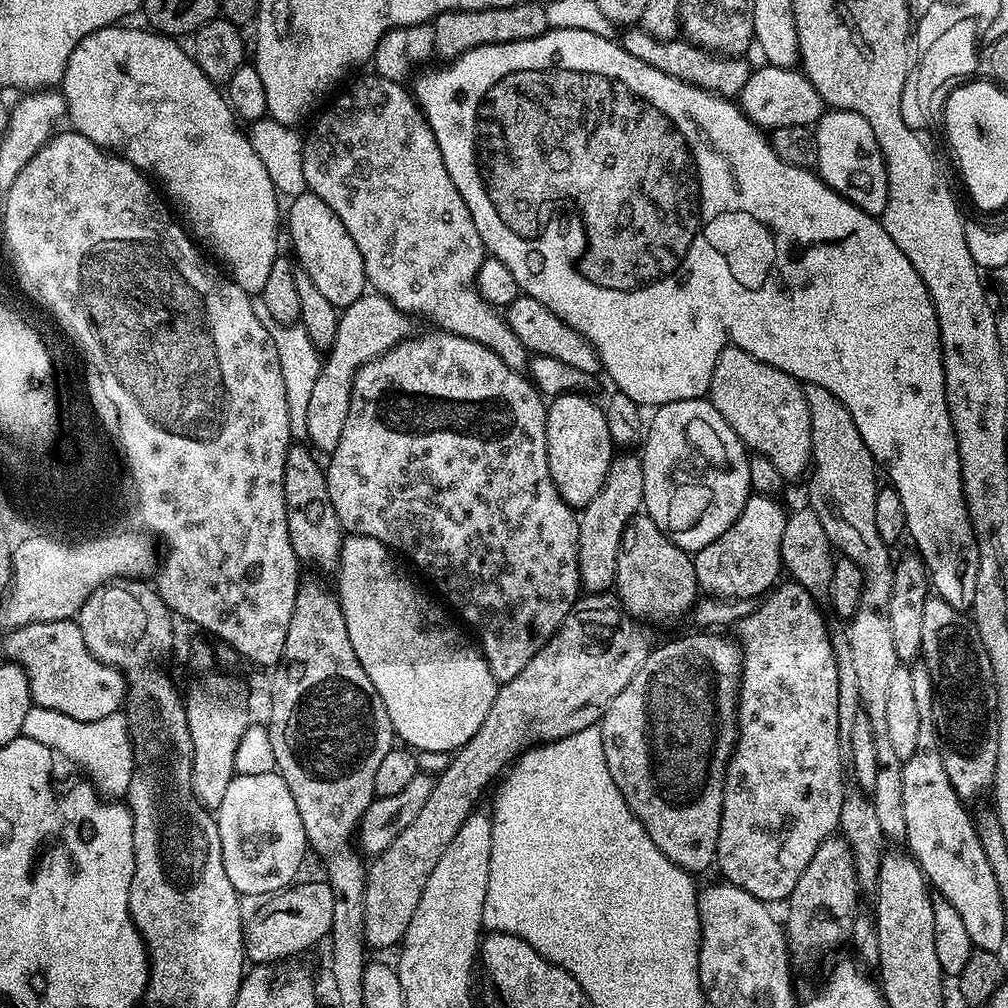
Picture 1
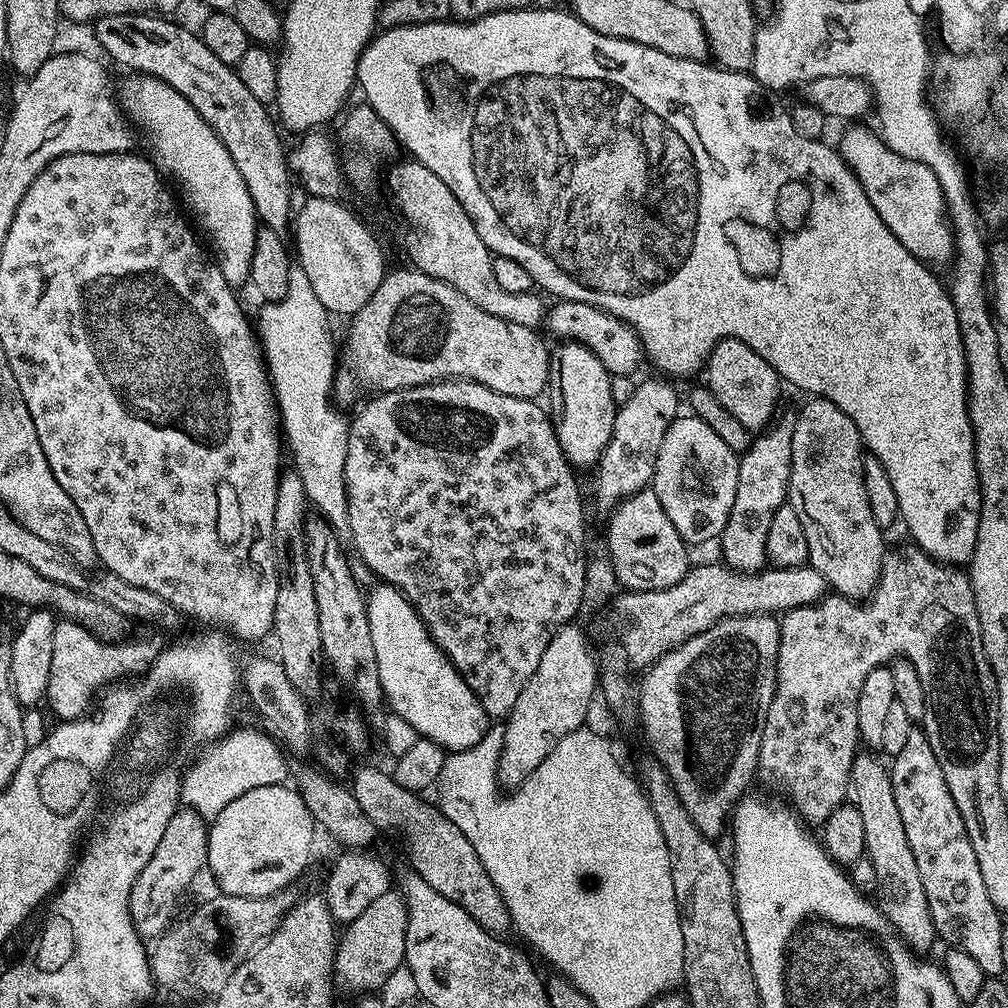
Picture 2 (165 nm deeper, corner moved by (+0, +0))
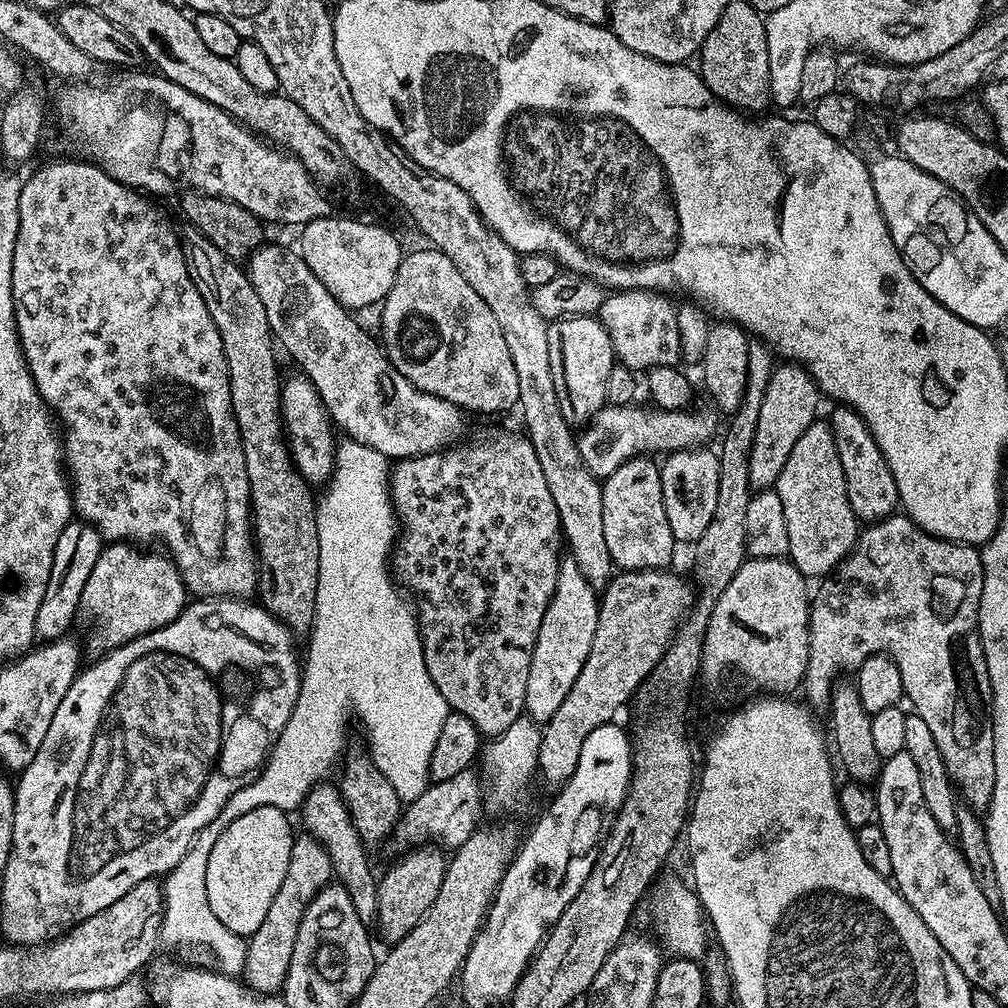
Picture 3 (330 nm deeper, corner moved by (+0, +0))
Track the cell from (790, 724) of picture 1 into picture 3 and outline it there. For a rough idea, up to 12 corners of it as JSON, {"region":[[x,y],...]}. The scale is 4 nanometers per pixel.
{"region":[[893,514],[815,589],[803,699],[888,656],[959,799],[994,794],[980,548]]}

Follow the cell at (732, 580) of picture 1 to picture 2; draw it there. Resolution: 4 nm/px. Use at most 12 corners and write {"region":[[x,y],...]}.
{"region":[[782,412],[738,456],[718,537],[739,572],[768,564],[766,530],[788,498],[796,418]]}

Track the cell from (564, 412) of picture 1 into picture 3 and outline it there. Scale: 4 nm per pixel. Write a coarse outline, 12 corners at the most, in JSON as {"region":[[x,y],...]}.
{"region":[[596,316],[549,323],[558,406],[583,426],[606,404],[614,363]]}

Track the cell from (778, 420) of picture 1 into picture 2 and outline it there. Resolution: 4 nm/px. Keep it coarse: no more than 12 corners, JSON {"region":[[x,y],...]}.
{"region":[[719,340],[706,386],[749,432],[771,425],[782,381],[741,340]]}

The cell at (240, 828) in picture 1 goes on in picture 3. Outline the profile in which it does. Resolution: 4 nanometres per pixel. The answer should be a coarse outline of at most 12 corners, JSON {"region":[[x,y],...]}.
{"region":[[289,813],[234,818],[206,899],[241,938],[266,922],[294,839]]}

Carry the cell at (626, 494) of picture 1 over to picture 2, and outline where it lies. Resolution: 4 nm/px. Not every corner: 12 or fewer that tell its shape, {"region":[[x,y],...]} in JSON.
{"region":[[641,379],[594,469],[611,513],[651,485],[681,411],[675,383]]}

